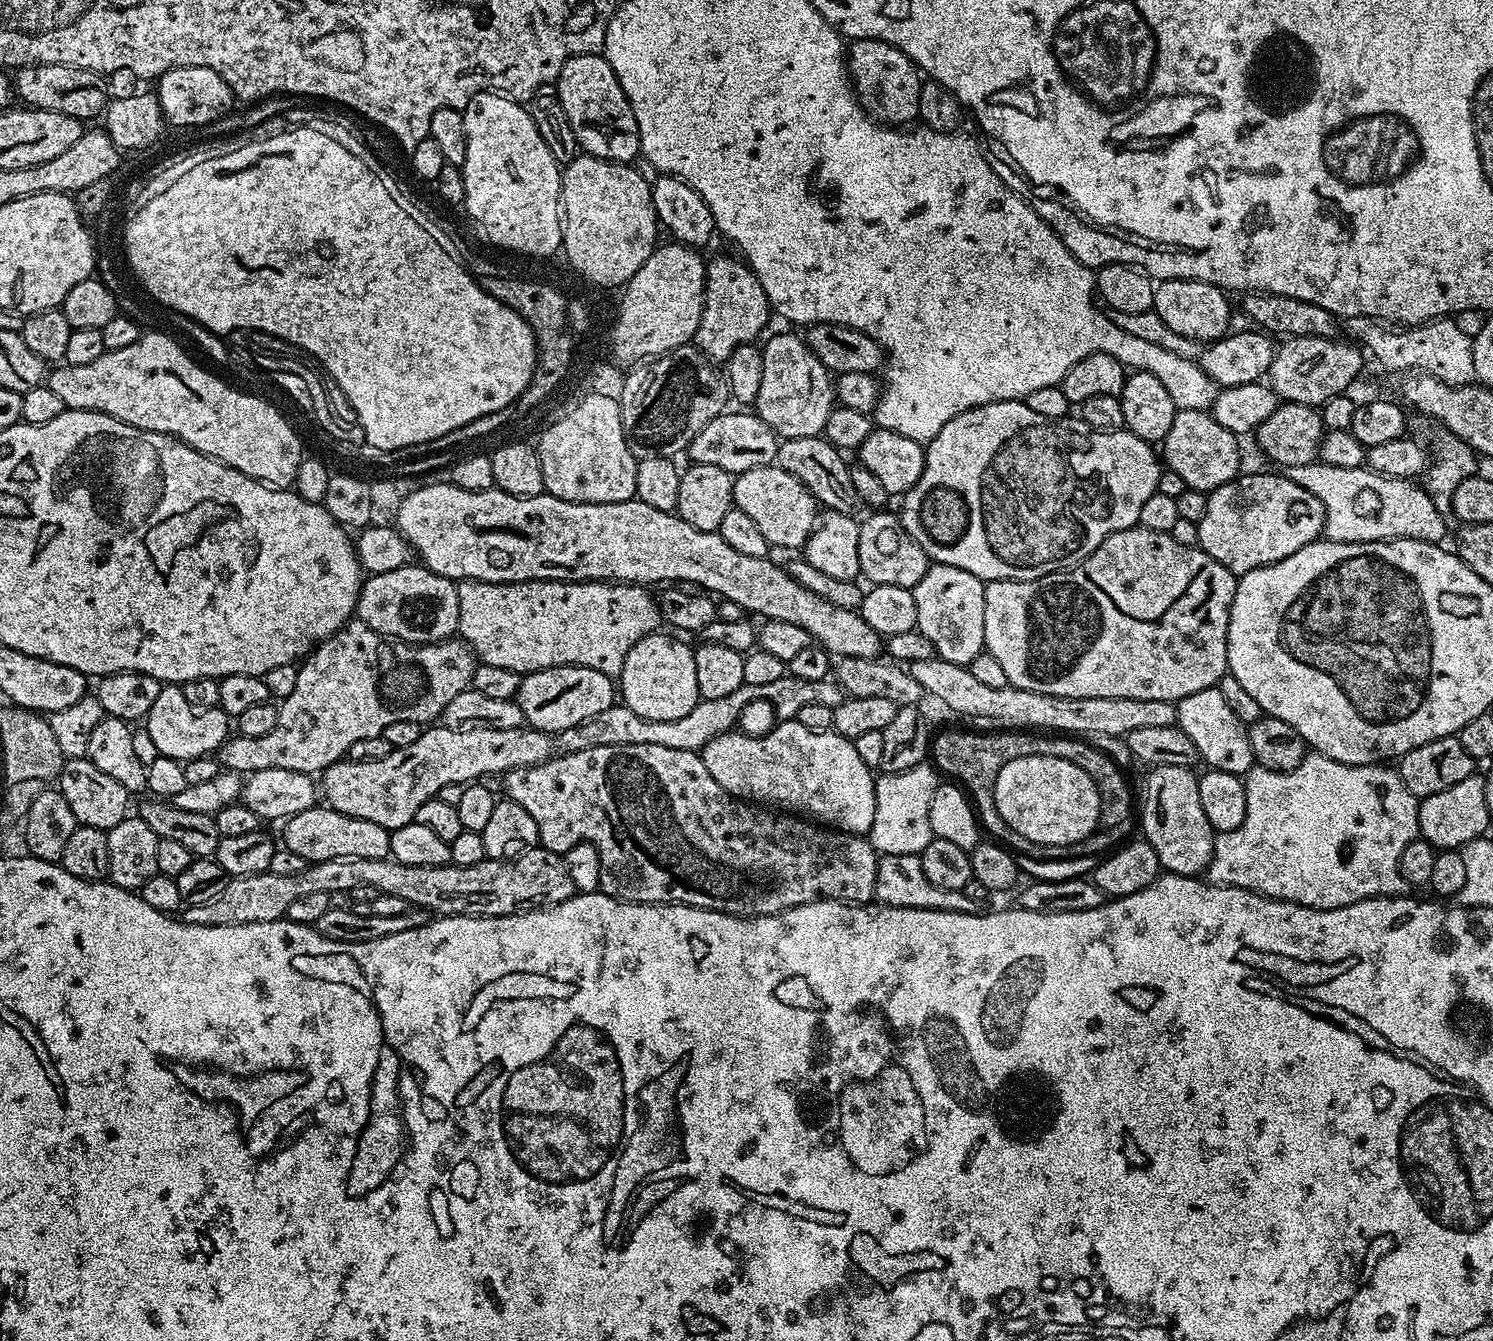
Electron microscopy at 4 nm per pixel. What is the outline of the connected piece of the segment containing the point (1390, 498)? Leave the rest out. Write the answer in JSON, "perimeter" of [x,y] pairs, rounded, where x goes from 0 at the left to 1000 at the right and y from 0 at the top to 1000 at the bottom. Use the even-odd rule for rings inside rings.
{"perimeter":[[[881,345],[869,349],[862,350],[861,353],[869,362],[877,365],[883,374],[887,378],[887,400],[894,404],[902,404],[902,406],[912,406],[912,404],[920,404],[921,403],[954,403],[958,406],[965,406],[970,394],[967,391],[968,383],[960,377],[956,366],[950,360],[945,358],[934,358],[924,355],[922,352],[918,352],[916,348],[912,349],[900,349],[899,348],[891,348],[890,346]]]}

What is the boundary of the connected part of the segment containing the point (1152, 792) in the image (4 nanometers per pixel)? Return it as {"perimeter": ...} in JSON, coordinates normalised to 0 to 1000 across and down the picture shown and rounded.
{"perimeter":[[[774,570],[769,579],[769,588],[766,591],[766,626],[773,631],[778,648],[786,653],[803,654],[808,651],[813,637],[815,621],[812,620],[808,606],[805,605],[805,595],[802,595],[802,579],[798,573]]]}

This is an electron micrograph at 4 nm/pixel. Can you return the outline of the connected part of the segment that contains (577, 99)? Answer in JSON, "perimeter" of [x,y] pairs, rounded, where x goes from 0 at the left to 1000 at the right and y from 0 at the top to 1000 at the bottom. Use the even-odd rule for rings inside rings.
{"perimeter":[[[402,40],[383,42],[371,62],[388,113],[412,122],[423,122],[429,116],[427,91],[409,46]]]}

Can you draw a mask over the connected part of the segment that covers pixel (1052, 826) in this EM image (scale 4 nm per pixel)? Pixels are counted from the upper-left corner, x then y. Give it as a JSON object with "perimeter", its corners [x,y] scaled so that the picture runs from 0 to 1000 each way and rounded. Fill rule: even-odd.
{"perimeter":[[[683,564],[674,568],[667,581],[666,593],[668,607],[690,628],[722,628],[735,620],[737,614],[737,596],[730,577],[708,564]]]}

